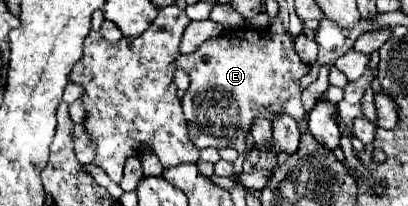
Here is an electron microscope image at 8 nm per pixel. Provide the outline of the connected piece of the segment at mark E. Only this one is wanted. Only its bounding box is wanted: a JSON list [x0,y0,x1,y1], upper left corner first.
[176,25,310,151]

